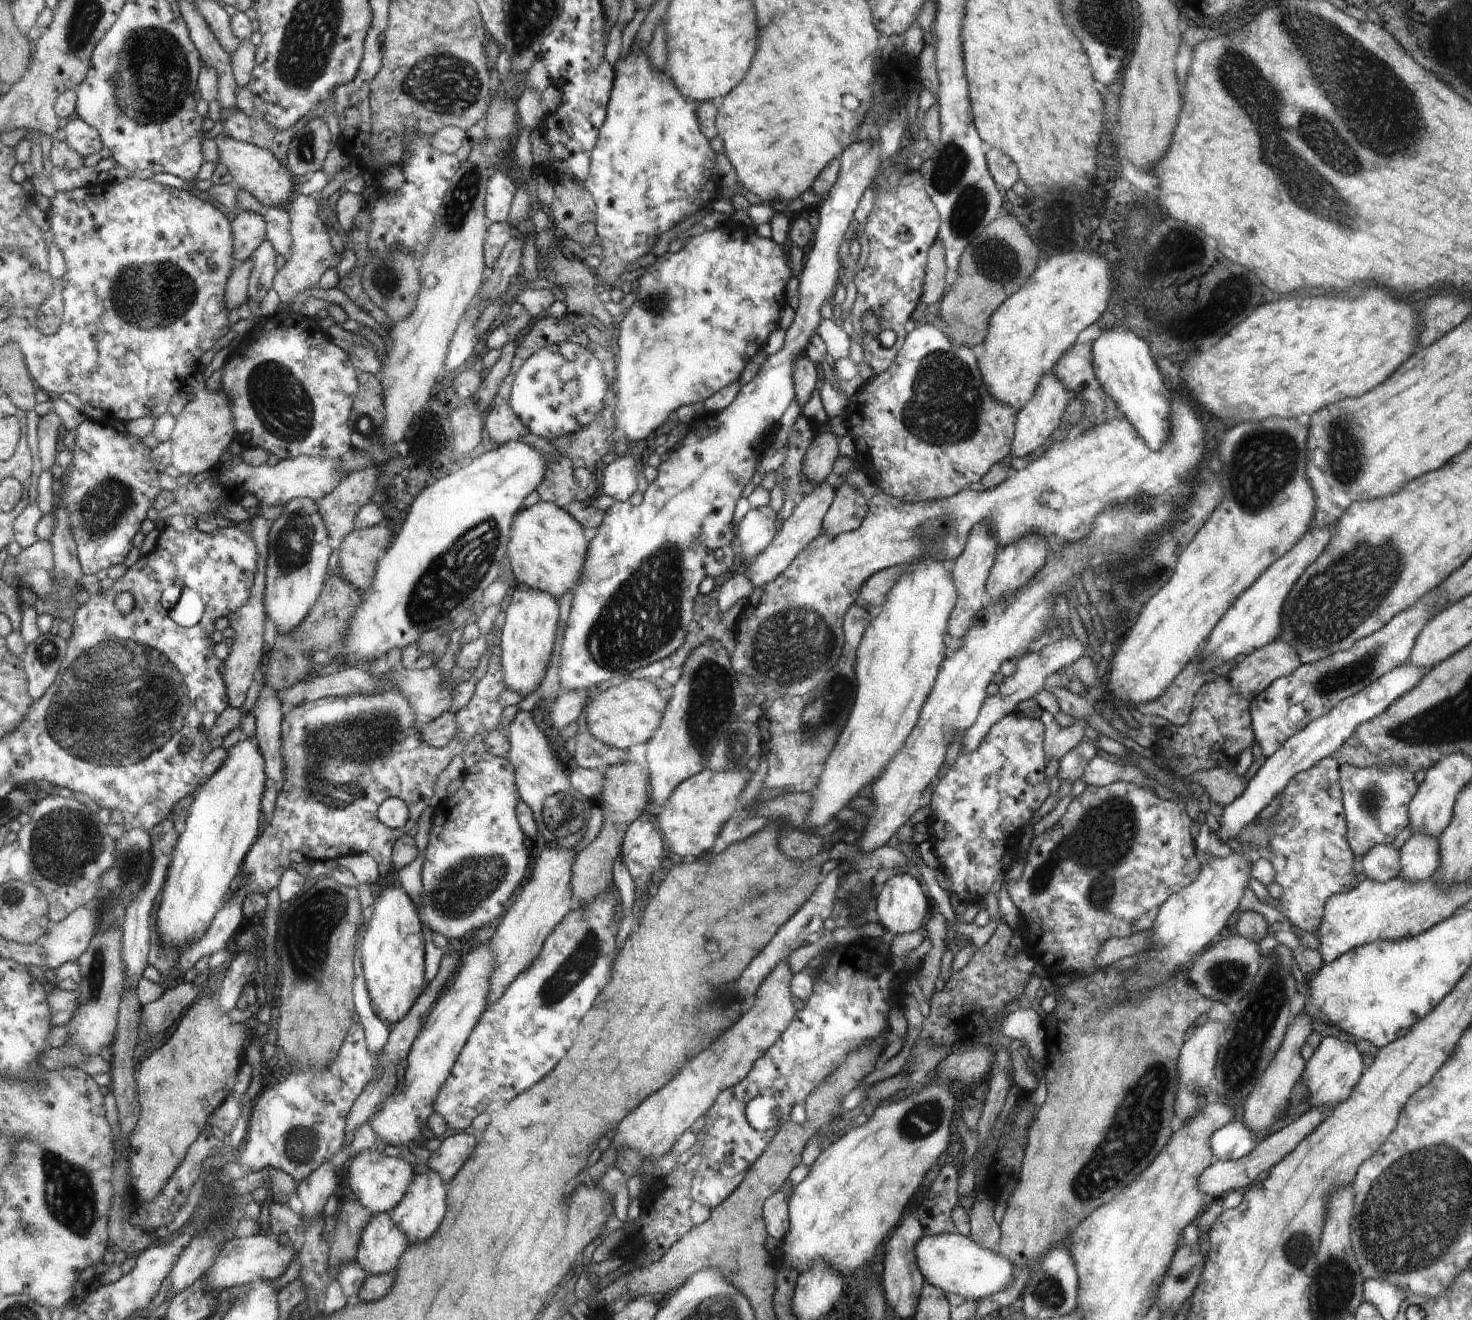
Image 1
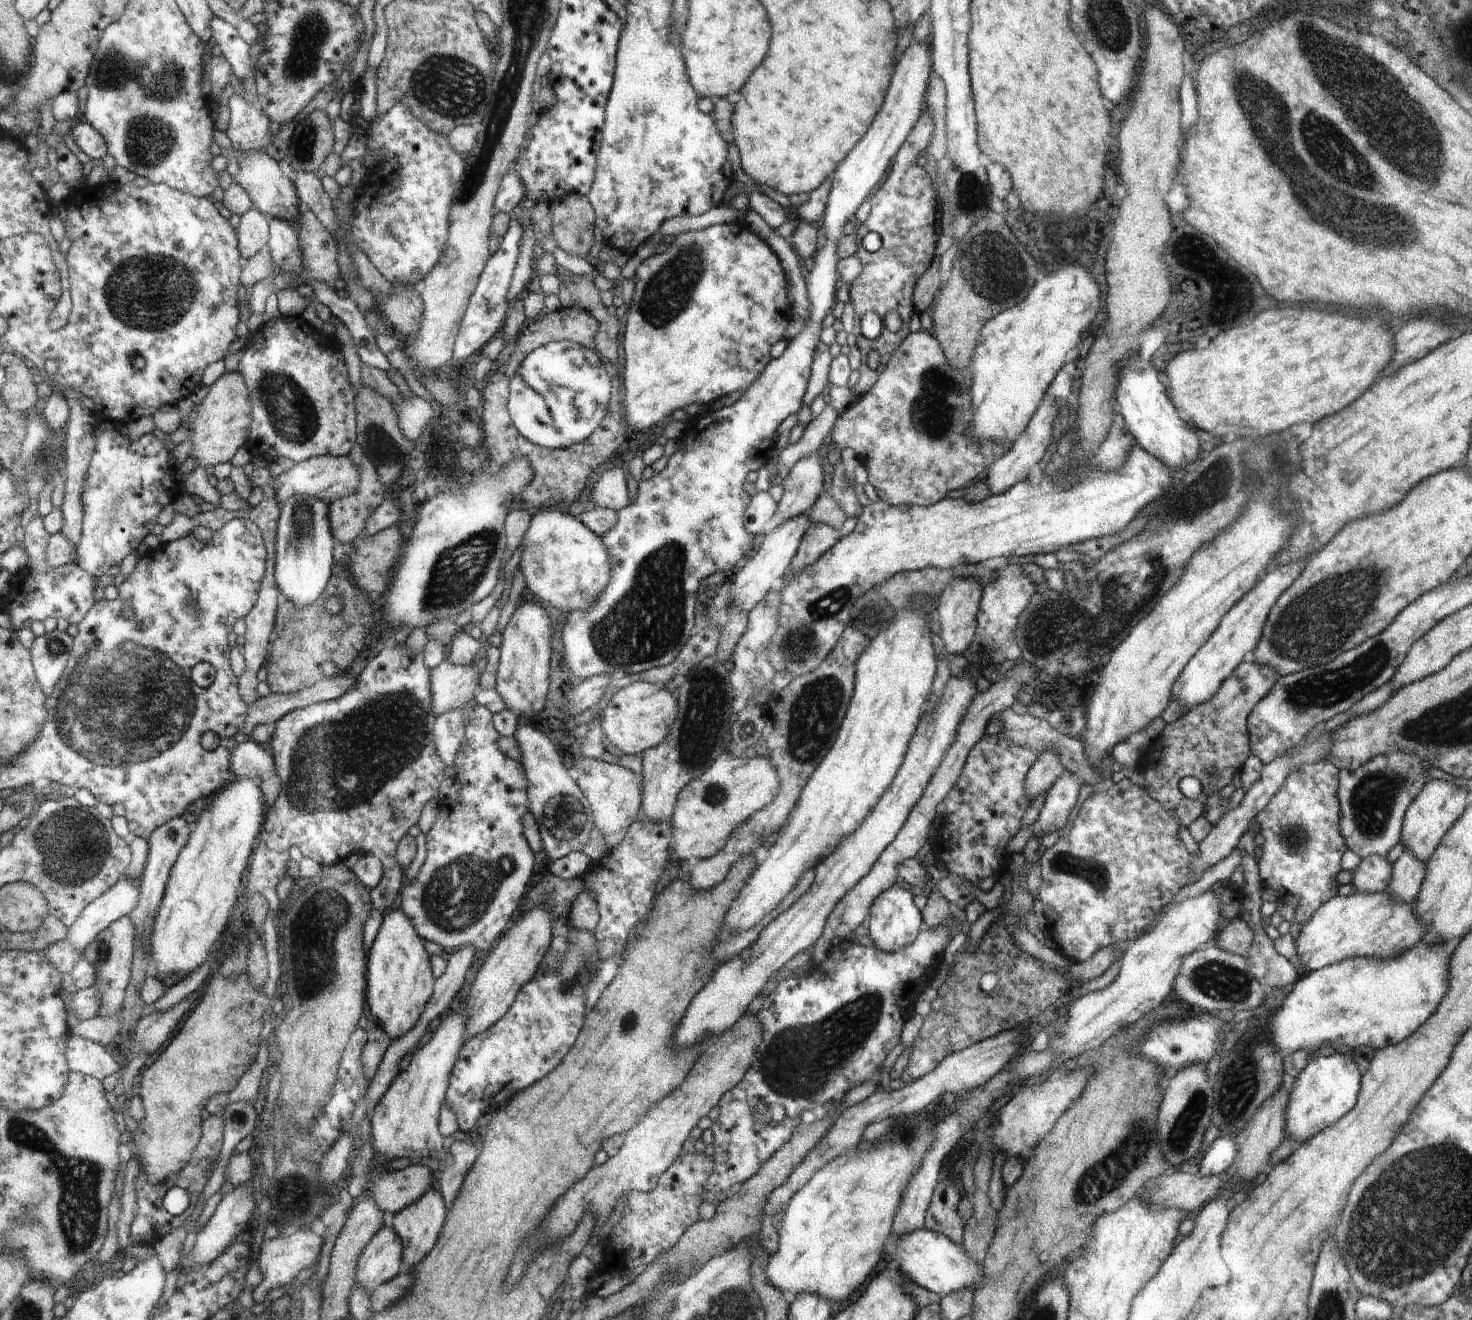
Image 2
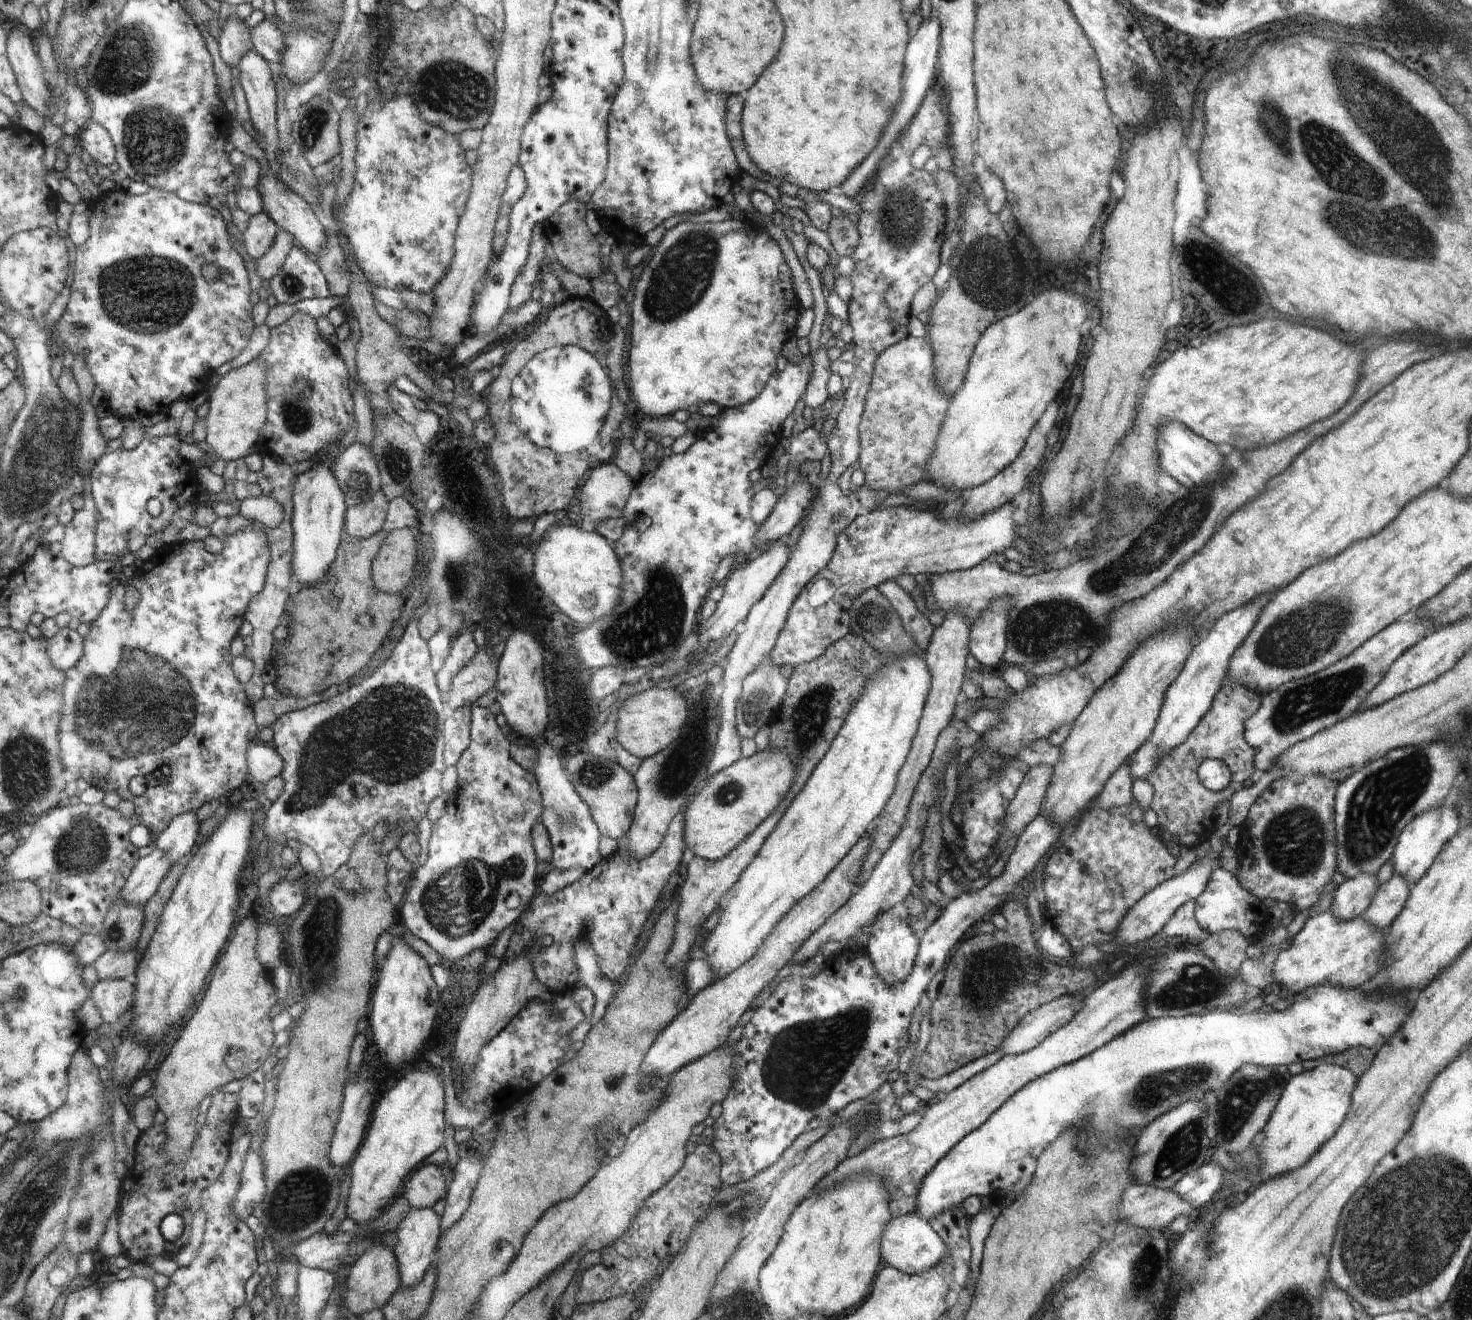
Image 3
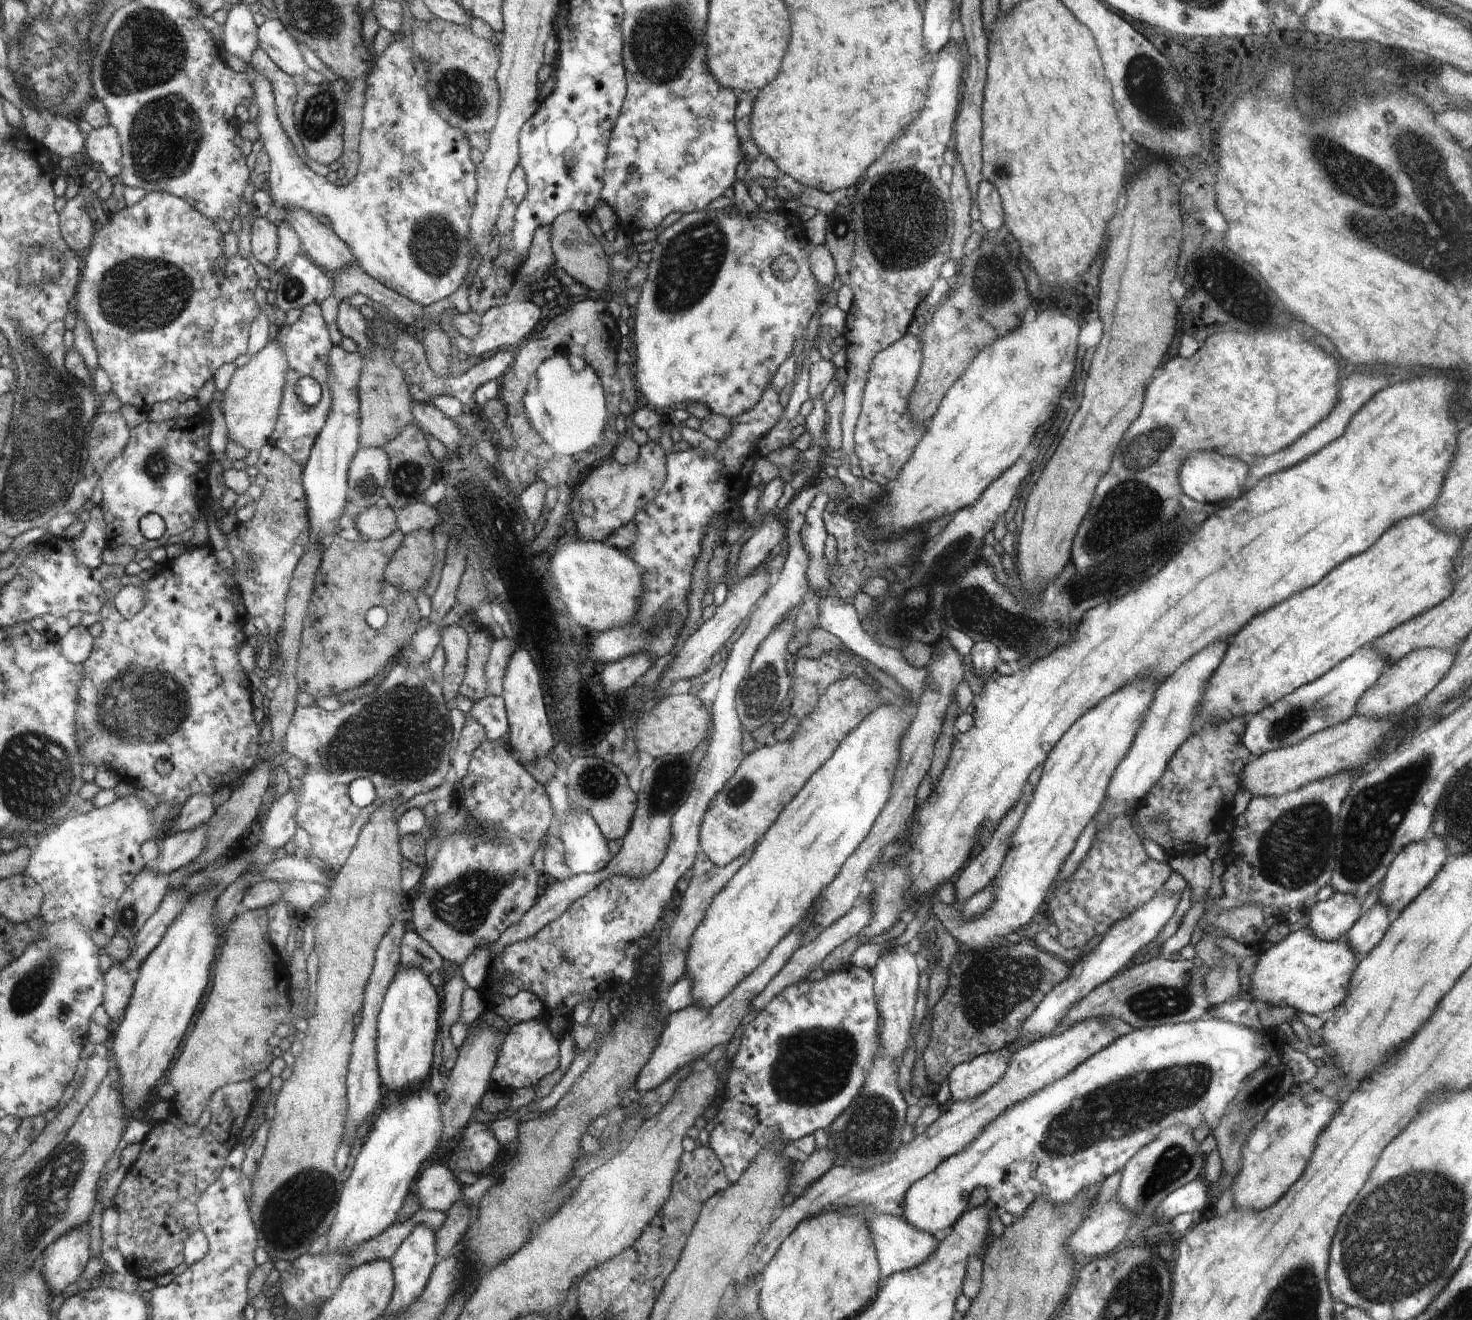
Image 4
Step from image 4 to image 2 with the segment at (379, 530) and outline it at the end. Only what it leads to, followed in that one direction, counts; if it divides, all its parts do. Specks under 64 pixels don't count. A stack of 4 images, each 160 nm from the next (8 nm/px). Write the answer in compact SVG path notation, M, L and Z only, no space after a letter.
M359 445L354 446L354 454L350 454L350 458L352 458L352 463L359 472L358 489L354 494L350 494L350 496L344 496L344 498L332 501L329 511L330 526L333 528L333 535L336 536L338 542L341 542L348 548L363 537L366 520L383 502L386 490L386 487L380 482L376 468L368 460Z

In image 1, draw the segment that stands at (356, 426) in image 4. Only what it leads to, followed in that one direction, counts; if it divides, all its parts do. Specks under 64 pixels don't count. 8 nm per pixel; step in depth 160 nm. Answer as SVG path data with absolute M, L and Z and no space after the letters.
M300 497L287 502L282 513L269 530L269 557L266 570L266 614L269 615L274 632L288 633L301 626L309 616L326 578L330 558L328 534L324 519L316 502Z

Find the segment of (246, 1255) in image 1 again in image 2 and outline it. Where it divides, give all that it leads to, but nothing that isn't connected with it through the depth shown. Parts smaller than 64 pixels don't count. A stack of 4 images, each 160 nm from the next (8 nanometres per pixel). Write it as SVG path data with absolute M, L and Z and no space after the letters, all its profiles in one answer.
M310 1228L295 1230L294 1234L291 1236L274 1238L271 1240L264 1238L262 1244L255 1248L256 1255L254 1258L260 1266L260 1272L264 1279L252 1290L254 1303L264 1302L270 1290L280 1288L287 1283L290 1284L298 1275L299 1271L304 1270L304 1268L310 1268L312 1264L316 1264L322 1246L323 1238L315 1234Z

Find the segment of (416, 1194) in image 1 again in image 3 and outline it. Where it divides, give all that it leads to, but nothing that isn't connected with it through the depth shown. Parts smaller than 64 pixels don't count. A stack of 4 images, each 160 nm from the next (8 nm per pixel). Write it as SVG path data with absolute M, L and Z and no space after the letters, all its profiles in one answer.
M410 1208L407 1215L403 1218L403 1221L398 1225L396 1230L398 1244L392 1246L392 1249L397 1255L397 1261L400 1263L402 1285L406 1287L417 1285L423 1279L428 1267L434 1265L438 1245L442 1237L440 1221L441 1216L436 1214L433 1208Z

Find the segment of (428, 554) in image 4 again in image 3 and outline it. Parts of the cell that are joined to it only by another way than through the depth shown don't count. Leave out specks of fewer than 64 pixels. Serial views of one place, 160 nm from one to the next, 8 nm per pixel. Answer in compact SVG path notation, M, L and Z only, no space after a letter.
M408 527L389 532L373 560L373 581L379 591L398 594L414 576L416 542Z

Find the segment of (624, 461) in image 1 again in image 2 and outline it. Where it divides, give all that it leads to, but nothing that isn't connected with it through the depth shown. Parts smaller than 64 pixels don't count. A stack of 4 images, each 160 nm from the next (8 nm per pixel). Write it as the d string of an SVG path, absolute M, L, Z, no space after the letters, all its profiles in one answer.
M608 468L600 480L592 484L594 506L618 511L631 504L626 474L622 468Z

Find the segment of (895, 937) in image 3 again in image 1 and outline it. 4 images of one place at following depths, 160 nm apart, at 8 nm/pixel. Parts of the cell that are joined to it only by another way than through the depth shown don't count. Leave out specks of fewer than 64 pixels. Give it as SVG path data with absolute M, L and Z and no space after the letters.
M891 872L875 897L878 923L886 931L895 934L915 933L922 926L922 920L928 912L928 900L912 876Z

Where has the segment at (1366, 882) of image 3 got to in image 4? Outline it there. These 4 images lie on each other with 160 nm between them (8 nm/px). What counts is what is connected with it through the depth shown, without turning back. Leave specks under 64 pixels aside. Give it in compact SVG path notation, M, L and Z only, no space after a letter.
M1334 893L1327 901L1317 901L1308 912L1306 928L1324 942L1344 938L1360 916L1360 901L1349 894Z

